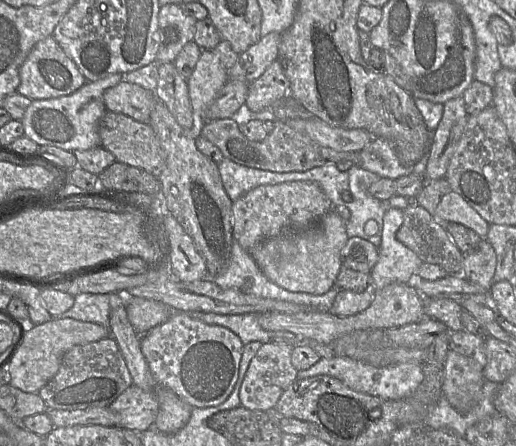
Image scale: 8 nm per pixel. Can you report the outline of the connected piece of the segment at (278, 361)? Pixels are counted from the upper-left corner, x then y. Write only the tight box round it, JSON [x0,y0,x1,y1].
[240,341,297,410]

